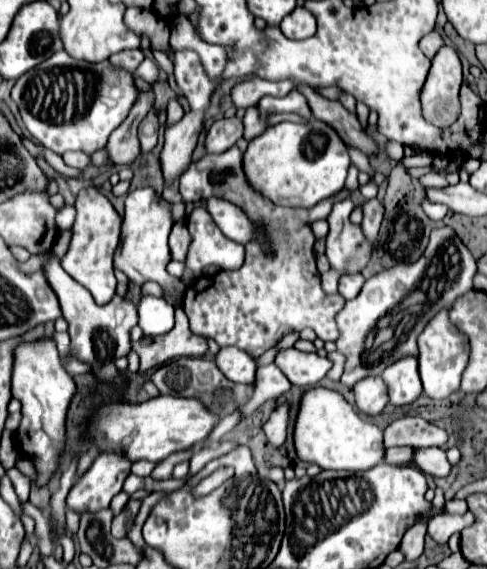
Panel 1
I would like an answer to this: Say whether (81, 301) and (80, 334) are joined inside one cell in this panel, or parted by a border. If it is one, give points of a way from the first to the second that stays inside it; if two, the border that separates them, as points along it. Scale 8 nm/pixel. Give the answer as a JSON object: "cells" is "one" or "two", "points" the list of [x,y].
{"cells":"one","points":[[84,318]]}

